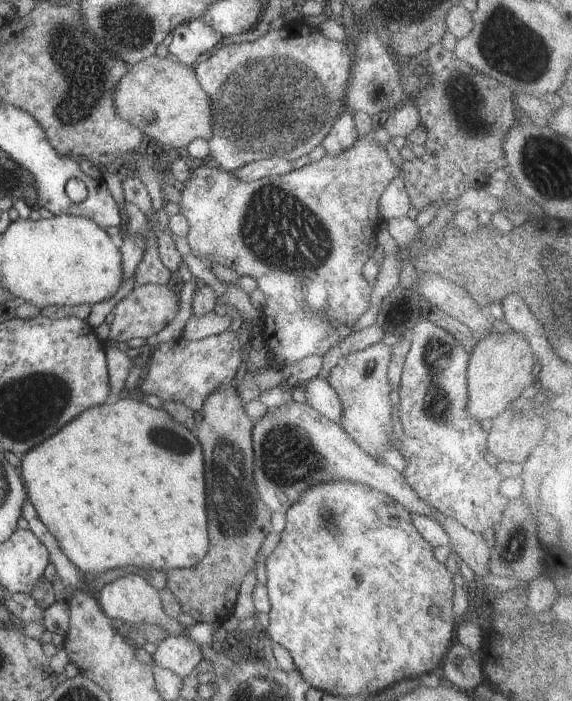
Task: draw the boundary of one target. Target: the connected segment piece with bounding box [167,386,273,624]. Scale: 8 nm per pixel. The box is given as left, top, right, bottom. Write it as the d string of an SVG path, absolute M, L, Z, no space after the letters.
M218 387L205 400L202 423L195 437L203 450L206 487L206 510L208 513L209 549L204 558L187 569L167 570L167 589L178 599L181 610L190 614L197 622L217 622L222 624L233 615L237 596L247 574L256 568L256 555L267 536L273 530L271 510L259 499L253 477L254 449L252 440L253 424L244 411L244 402L238 396L237 389Z

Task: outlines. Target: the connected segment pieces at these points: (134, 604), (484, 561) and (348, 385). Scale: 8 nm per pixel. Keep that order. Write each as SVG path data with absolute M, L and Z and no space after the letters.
M127 574L111 581L102 590L94 593L105 615L113 620L120 620L123 623L133 625L144 623L158 625L164 627L172 636L190 638L186 633L186 627L180 624L178 619L168 615L163 609L160 591L142 576Z
M436 512L433 518L448 534L453 555L460 562L466 562L477 578L486 575L489 572L491 548L488 547L482 535L469 531L456 519L444 513Z
M392 339L377 342L364 350L348 353L332 368L327 381L335 388L342 403L342 414L339 425L349 434L349 437L364 452L376 457L381 451L395 448L390 443L390 435L396 436L398 420L392 408L390 392L392 388L388 383L387 368L394 346Z

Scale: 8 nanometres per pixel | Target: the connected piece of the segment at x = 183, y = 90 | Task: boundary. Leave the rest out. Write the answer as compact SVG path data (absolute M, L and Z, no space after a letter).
M152 55L130 65L116 85L113 103L117 115L152 138L156 147L166 144L183 151L192 140L208 140L213 132L211 100L198 82L195 70L178 60L162 60Z

